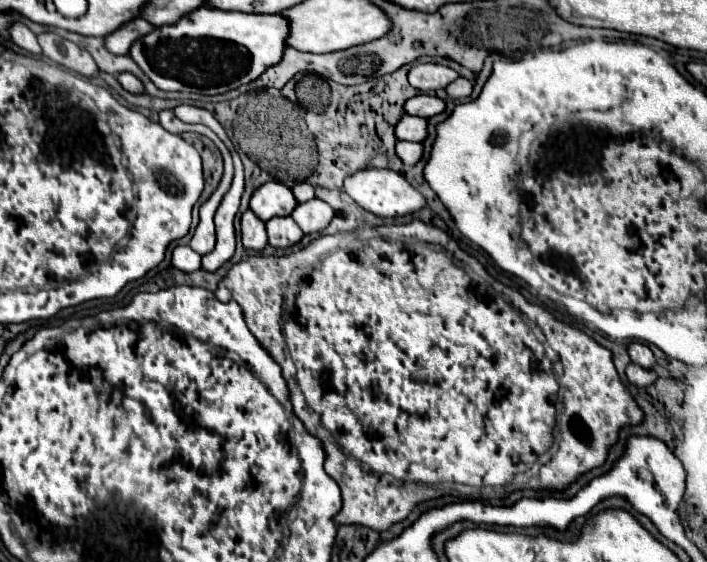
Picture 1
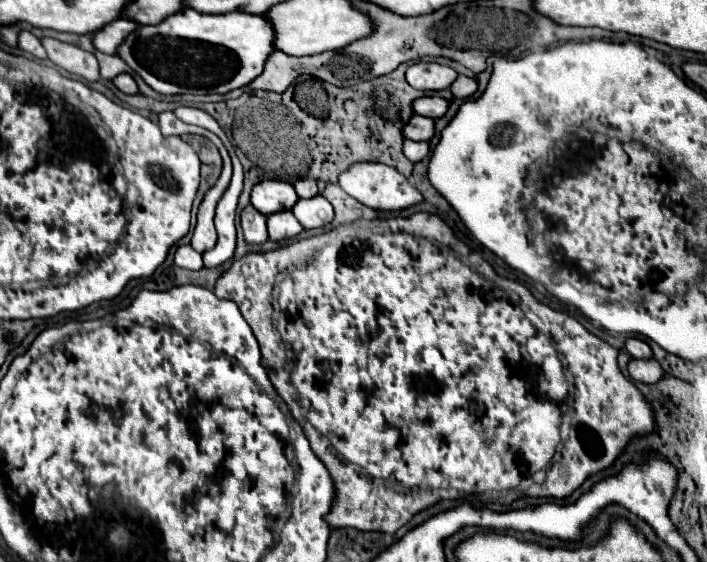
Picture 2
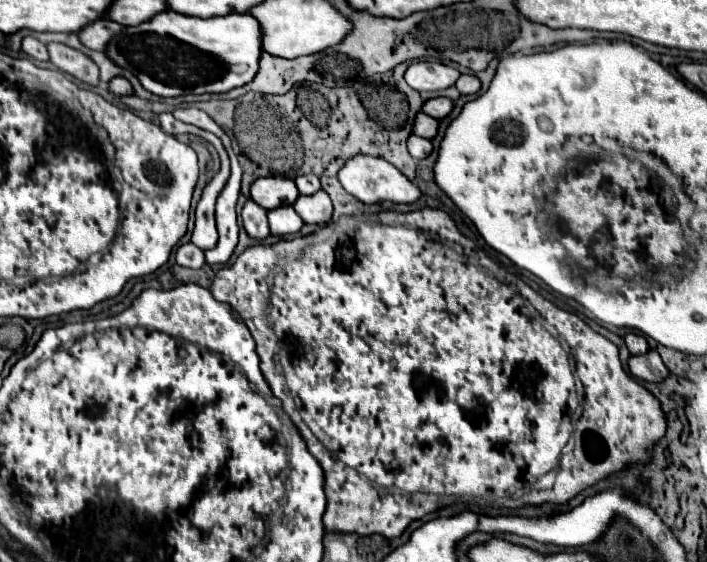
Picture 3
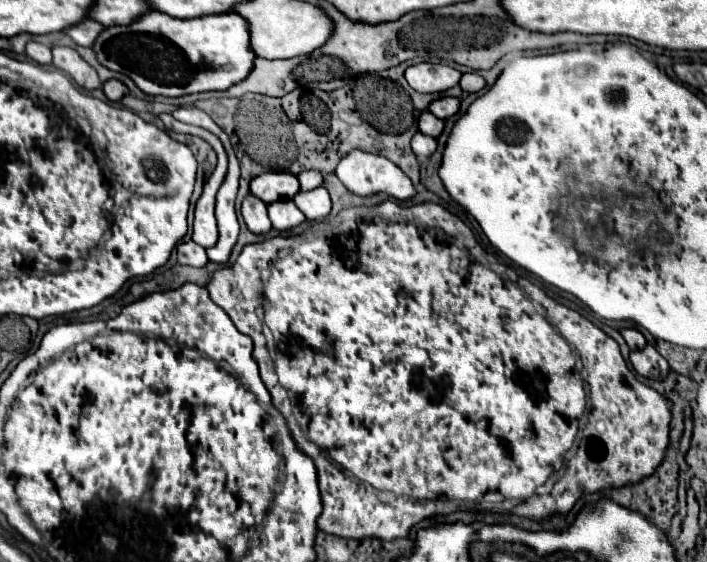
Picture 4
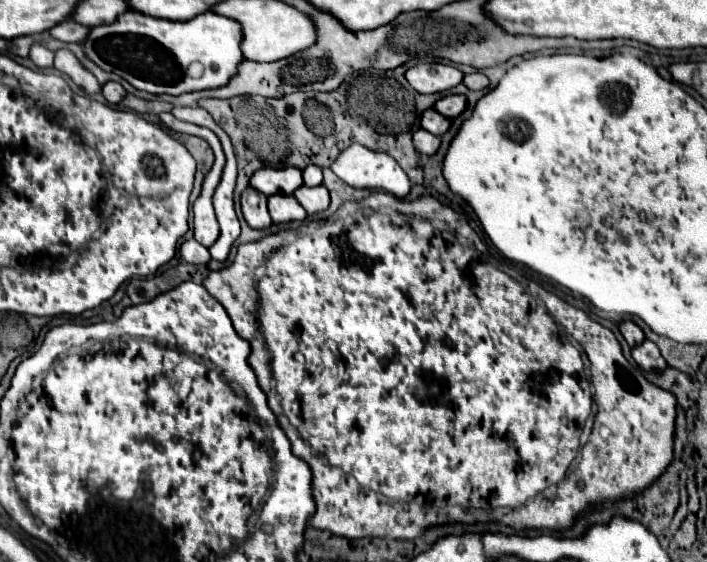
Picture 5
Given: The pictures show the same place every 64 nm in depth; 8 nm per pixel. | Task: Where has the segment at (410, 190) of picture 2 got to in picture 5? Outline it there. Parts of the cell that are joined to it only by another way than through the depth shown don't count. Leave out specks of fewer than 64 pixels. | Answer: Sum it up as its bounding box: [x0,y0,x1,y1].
[330,144,410,198]

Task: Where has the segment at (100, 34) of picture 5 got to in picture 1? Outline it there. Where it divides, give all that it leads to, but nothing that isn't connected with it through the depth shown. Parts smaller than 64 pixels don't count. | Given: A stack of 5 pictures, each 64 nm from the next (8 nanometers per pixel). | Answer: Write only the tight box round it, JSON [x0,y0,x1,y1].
[128,8,288,94]

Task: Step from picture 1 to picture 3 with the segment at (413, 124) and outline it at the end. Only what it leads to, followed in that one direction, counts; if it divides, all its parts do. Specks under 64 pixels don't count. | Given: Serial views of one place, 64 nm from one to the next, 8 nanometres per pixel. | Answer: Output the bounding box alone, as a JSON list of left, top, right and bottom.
[414,112,440,140]

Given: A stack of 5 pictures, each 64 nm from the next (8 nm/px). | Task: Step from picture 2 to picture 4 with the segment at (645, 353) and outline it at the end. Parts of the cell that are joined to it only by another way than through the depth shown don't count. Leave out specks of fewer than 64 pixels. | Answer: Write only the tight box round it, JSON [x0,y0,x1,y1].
[622,328,646,350]

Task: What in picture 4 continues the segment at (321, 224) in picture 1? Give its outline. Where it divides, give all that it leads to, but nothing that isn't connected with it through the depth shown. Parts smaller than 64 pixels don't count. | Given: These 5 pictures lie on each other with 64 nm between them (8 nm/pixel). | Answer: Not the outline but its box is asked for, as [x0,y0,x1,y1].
[294,186,330,220]

